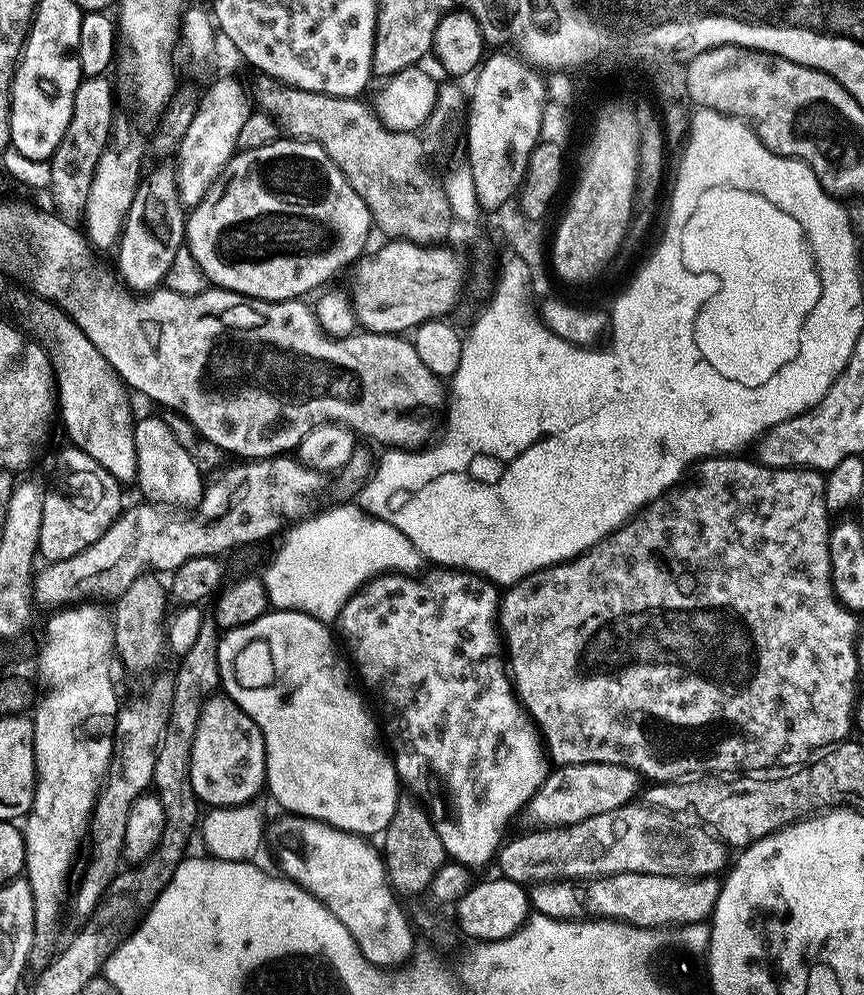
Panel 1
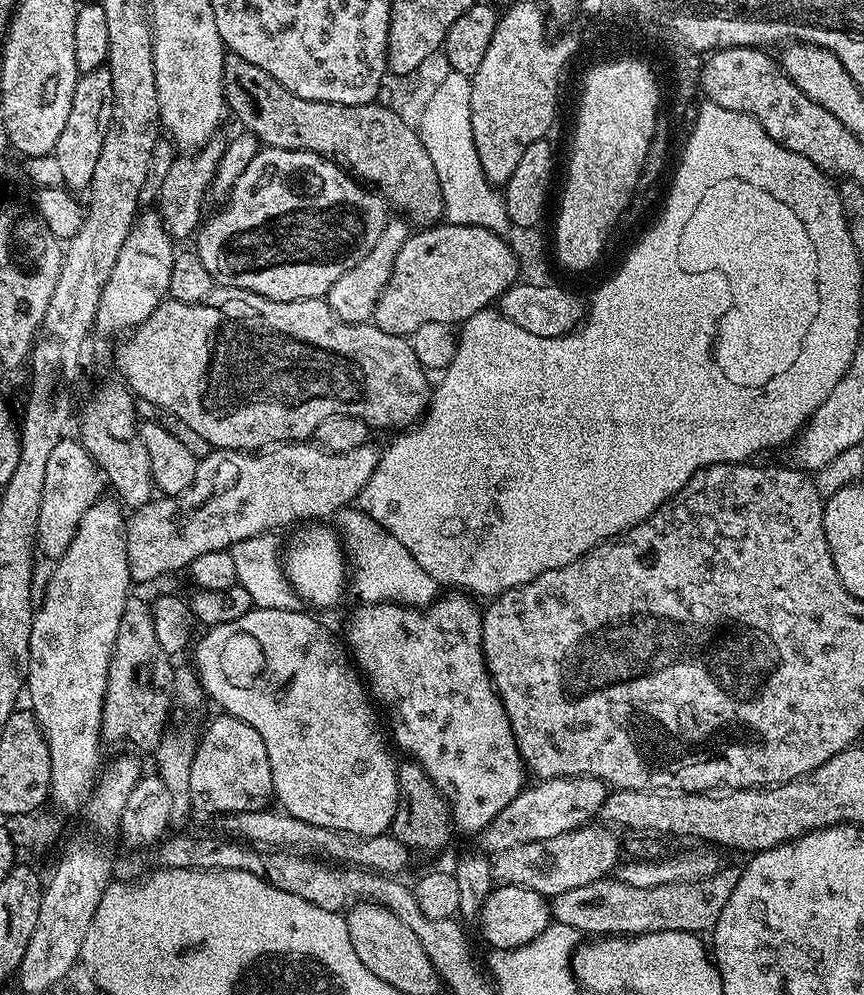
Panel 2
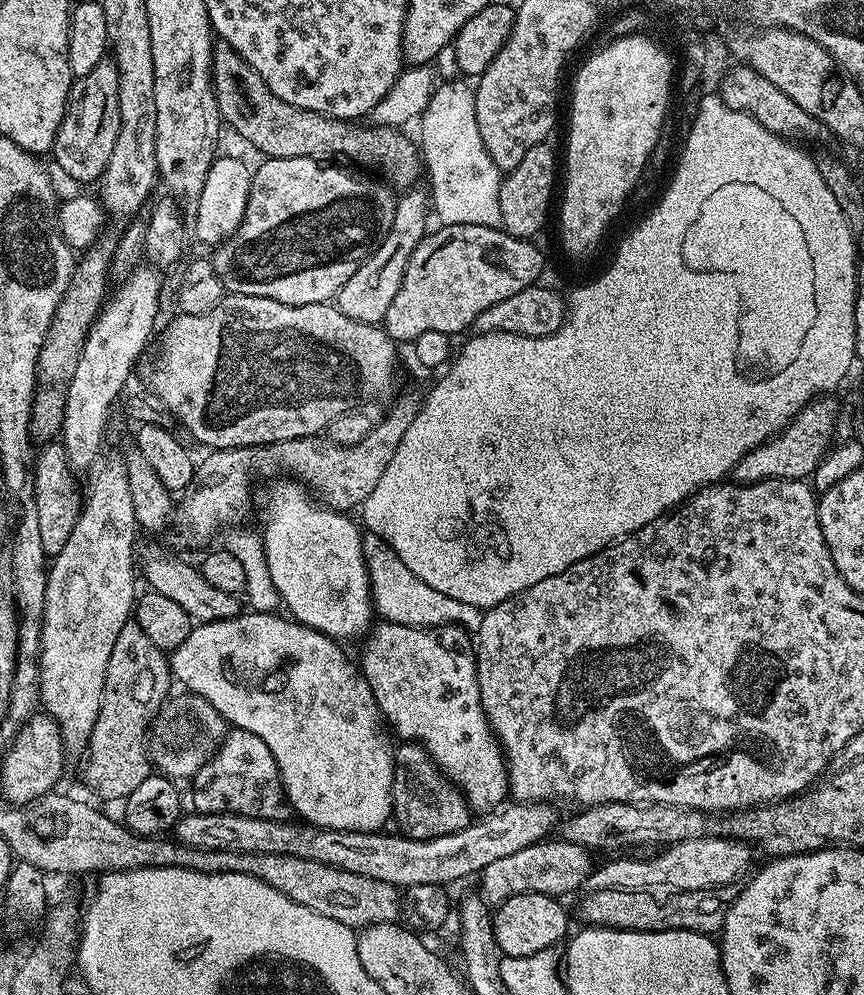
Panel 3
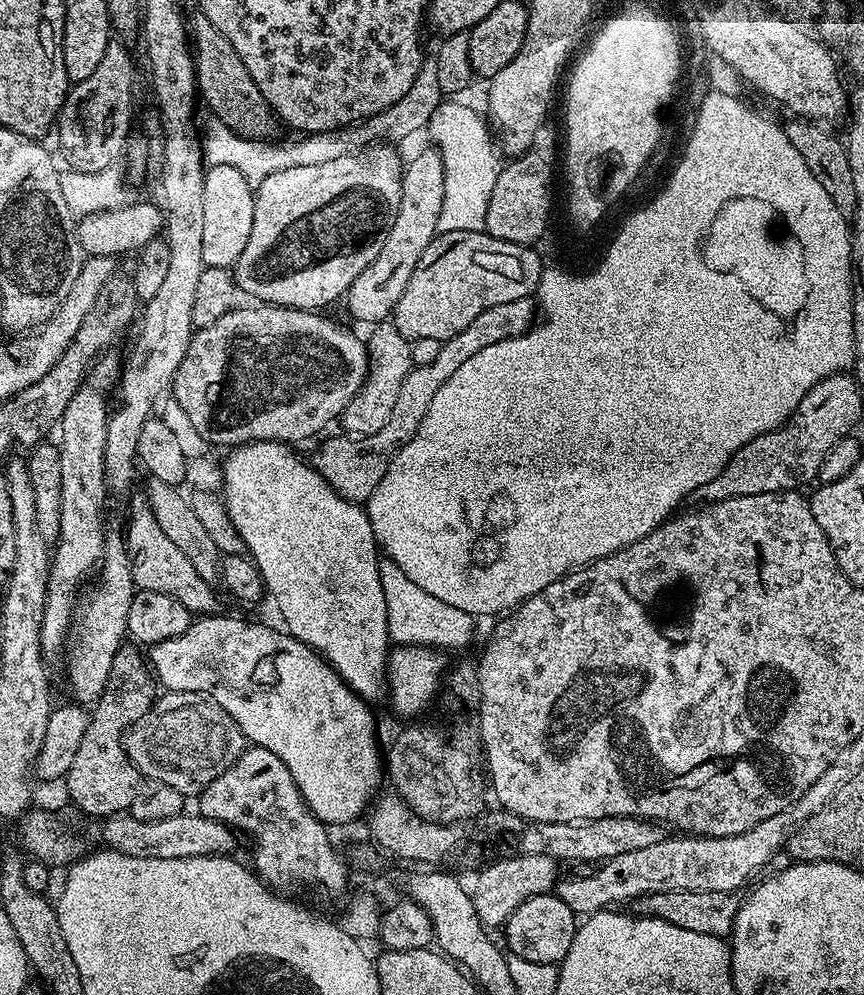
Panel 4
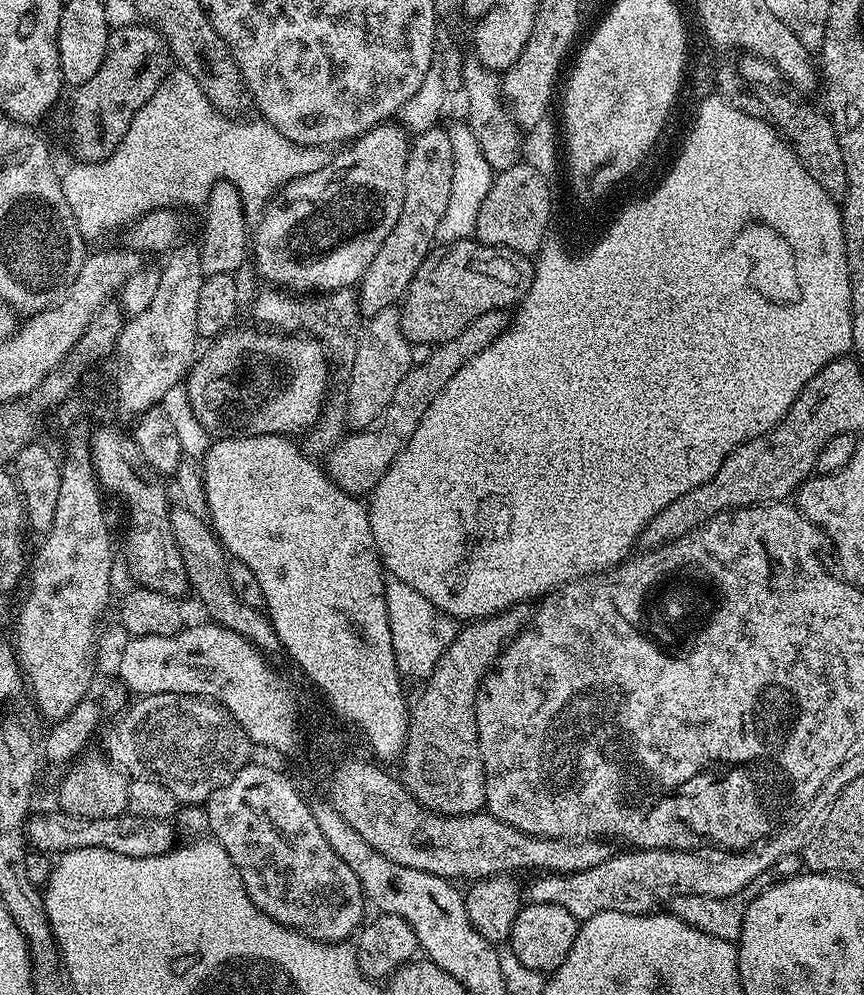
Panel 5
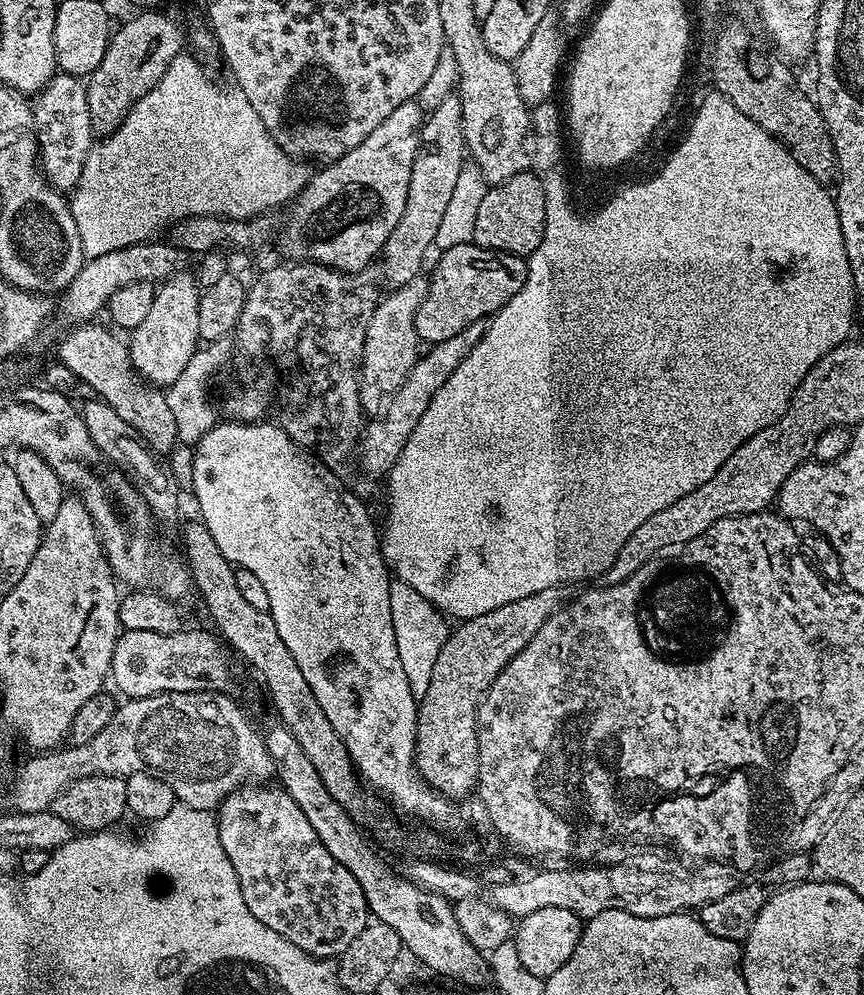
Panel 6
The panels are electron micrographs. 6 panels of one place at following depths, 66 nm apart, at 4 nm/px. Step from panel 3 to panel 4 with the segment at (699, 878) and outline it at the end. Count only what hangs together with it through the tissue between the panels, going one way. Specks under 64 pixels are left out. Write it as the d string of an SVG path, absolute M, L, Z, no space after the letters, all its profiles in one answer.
M791 811L780 812L777 816L771 816L766 818L766 822L758 822L758 826L754 826L750 830L746 830L740 836L702 836L699 834L676 834L673 838L666 838L662 842L654 842L654 846L646 846L642 850L630 850L630 854L618 854L612 860L605 860L599 865L595 870L597 872L592 872L589 876L576 876L573 880L561 879L557 883L554 889L554 895L558 898L562 898L562 902L566 902L566 906L570 906L570 910L577 914L591 914L594 912L605 911L609 906L624 906L624 903L634 902L639 896L649 896L655 892L735 892L739 893L741 891L740 887L759 870L760 867L771 865L772 857L776 855L777 852L781 851L785 847L786 841L789 836L792 835L794 829L797 827L798 820L792 817L793 813Z

